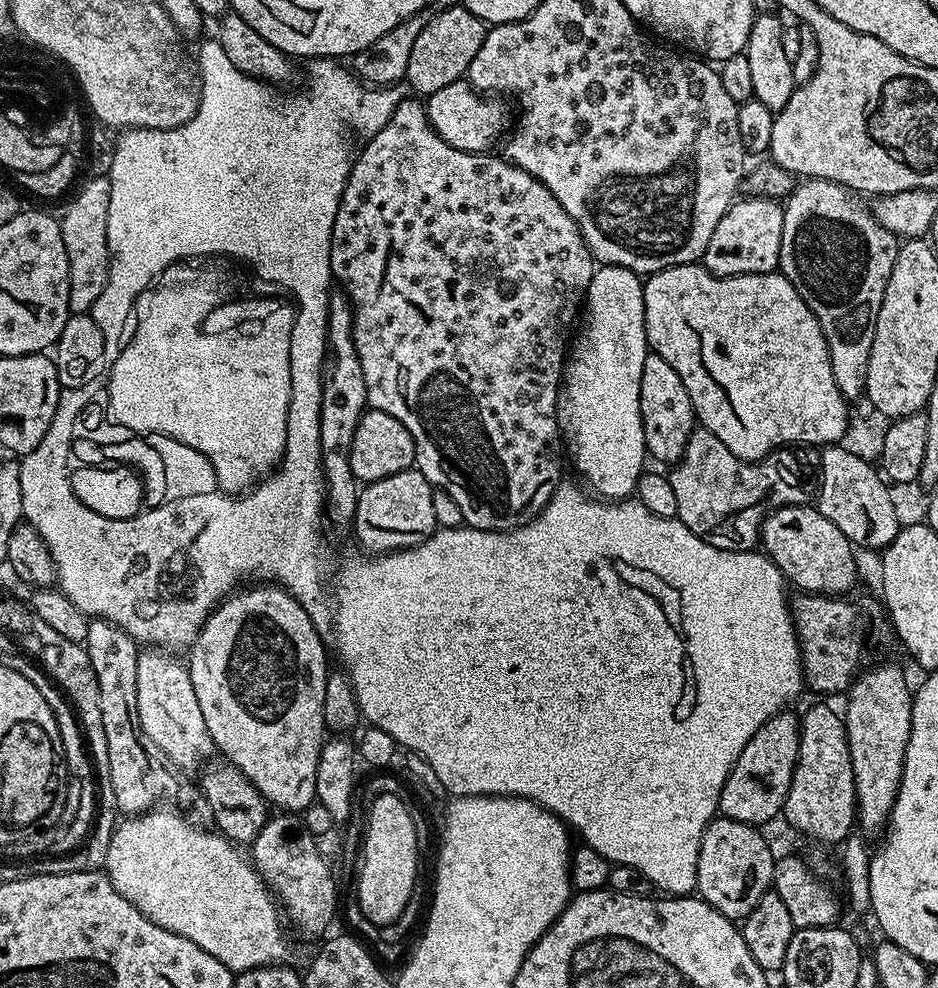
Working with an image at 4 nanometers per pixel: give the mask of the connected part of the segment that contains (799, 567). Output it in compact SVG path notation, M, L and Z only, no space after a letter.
M785 506L775 509L765 519L764 526L760 530L763 551L772 561L780 567L780 572L784 575L785 581L797 584L797 589L808 594L819 594L821 596L831 596L833 598L843 597L844 592L848 592L856 584L856 556L854 545L848 540L842 531L820 513L819 507L804 508L805 506Z

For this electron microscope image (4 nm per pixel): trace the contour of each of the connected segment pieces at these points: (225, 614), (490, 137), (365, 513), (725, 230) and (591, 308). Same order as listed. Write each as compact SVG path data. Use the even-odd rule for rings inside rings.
M248 586L221 603L210 613L208 620L202 626L202 630L196 641L193 642L187 653L186 667L190 674L190 682L194 686L194 694L198 694L198 706L202 706L202 718L206 718L206 730L210 730L215 751L220 752L225 761L240 768L250 782L262 793L269 805L278 807L288 814L303 813L303 808L308 808L316 800L316 775L318 774L318 762L320 761L320 749L326 739L326 725L322 714L322 698L326 698L326 678L330 671L328 656L324 653L324 644L317 625L313 624L310 614L302 610L302 606L283 588L279 586Z
M461 78L450 86L442 86L442 90L427 97L428 121L432 129L438 134L438 138L442 138L442 142L446 142L454 150L484 154L491 149L488 147L496 139L499 141L505 135L510 124L507 110L495 102L500 103L475 91L467 79ZM504 127L506 127L505 132Z
M419 470L399 472L374 484L363 485L356 497L354 529L360 544L372 554L399 552L419 544L437 531L433 487Z
M751 195L747 199L737 199L710 234L702 263L713 276L745 276L779 269L784 204L765 196Z
M597 267L593 271L588 294L584 297L582 320L583 316L584 325L577 336L575 333L570 344L570 359L562 369L560 394L556 397L556 422L560 426L567 455L568 452L572 455L572 464L580 471L579 479L597 497L608 502L619 502L635 493L636 483L646 471L640 383L650 349L644 325L644 286L641 277L629 268Z

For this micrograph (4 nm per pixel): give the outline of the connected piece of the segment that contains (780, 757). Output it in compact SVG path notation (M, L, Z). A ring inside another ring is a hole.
M782 710L771 716L746 742L732 773L726 778L720 795L719 815L726 820L761 826L781 815L784 799L790 790L792 775L800 749L800 716L792 710Z

